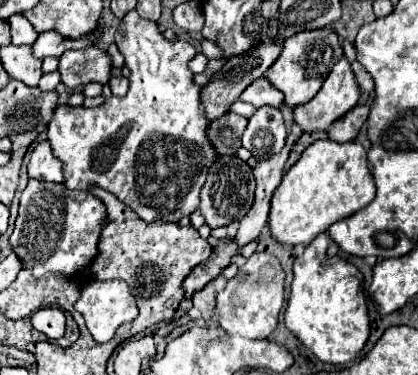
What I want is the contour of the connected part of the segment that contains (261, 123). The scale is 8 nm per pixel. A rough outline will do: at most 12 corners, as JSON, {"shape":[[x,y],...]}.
{"shape":[[278,108],[250,116],[242,146],[268,160],[286,144]]}

